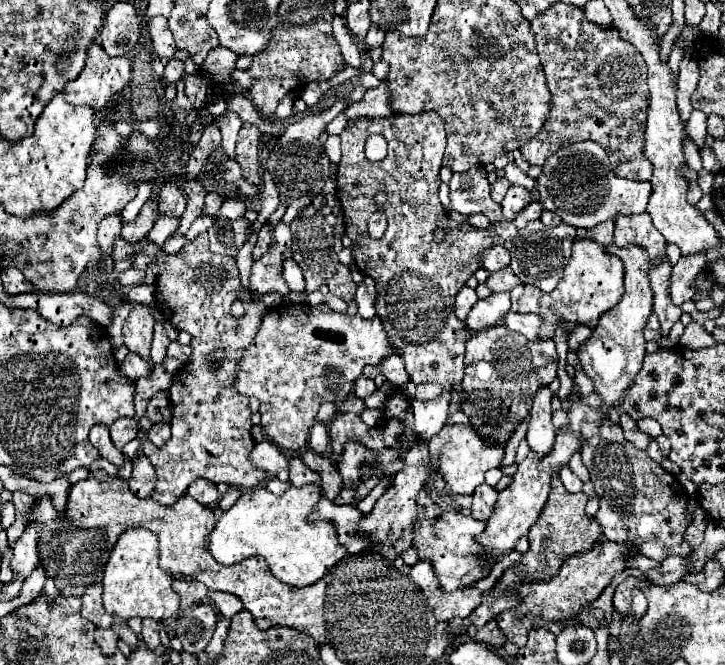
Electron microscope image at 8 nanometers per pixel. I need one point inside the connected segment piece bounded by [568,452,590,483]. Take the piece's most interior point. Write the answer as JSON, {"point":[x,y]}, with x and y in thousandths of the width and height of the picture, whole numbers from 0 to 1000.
{"point":[793,696]}

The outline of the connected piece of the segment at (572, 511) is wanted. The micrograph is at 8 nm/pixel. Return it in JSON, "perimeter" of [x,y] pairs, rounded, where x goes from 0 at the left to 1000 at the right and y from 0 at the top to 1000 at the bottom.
{"perimeter":[[[770,717],[761,723],[759,750],[750,759],[742,783],[731,792],[731,802],[728,802],[731,826],[723,832],[723,838],[720,838],[720,844],[714,850],[709,850],[706,856],[695,859],[692,874],[690,874],[692,886],[698,886],[709,874],[714,874],[720,865],[728,865],[737,874],[759,871],[761,865],[767,865],[767,859],[775,853],[775,847],[786,835],[794,835],[794,832],[808,829],[808,826],[817,823],[817,817],[828,808],[828,795],[822,792],[819,780],[811,780],[806,774],[808,753],[811,753],[811,747],[806,741],[800,741],[800,744],[783,741]]]}

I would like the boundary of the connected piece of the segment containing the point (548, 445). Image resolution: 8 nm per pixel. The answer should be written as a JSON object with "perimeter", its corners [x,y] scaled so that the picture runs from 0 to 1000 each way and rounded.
{"perimeter":[[[753,579],[745,582],[731,615],[726,663],[731,675],[739,678],[742,684],[753,684],[761,675],[761,654],[767,654],[767,645],[761,639],[761,615],[759,615],[761,597],[764,591],[759,588],[759,582]]]}

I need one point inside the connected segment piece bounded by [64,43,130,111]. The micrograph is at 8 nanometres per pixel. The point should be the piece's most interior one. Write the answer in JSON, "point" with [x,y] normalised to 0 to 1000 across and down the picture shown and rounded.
{"point":[141,114]}

